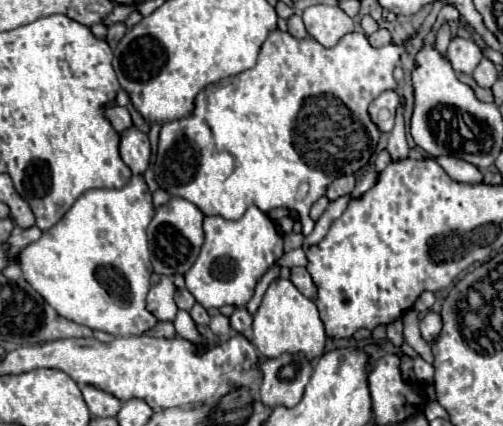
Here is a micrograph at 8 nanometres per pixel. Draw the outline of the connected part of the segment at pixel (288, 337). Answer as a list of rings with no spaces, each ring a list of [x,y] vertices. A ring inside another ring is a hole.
[[[276,279],[266,289],[258,311],[254,313],[252,345],[268,359],[280,357],[282,353],[304,353],[308,361],[318,359],[324,353],[326,333],[318,317],[316,303],[312,299],[306,299],[288,279]]]

